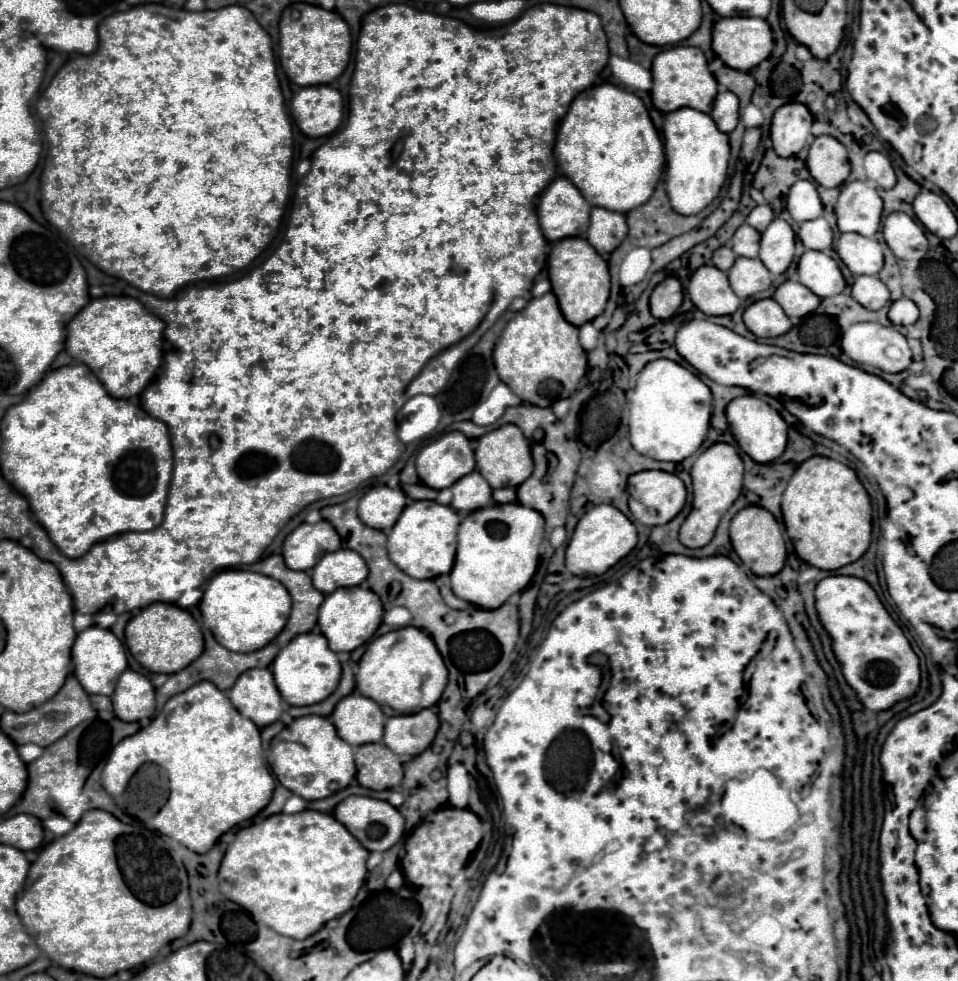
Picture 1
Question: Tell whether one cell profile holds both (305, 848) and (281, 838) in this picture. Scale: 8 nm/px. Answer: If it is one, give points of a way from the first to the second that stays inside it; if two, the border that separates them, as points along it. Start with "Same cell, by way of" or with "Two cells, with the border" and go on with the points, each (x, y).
Same cell, by way of (293, 845)

